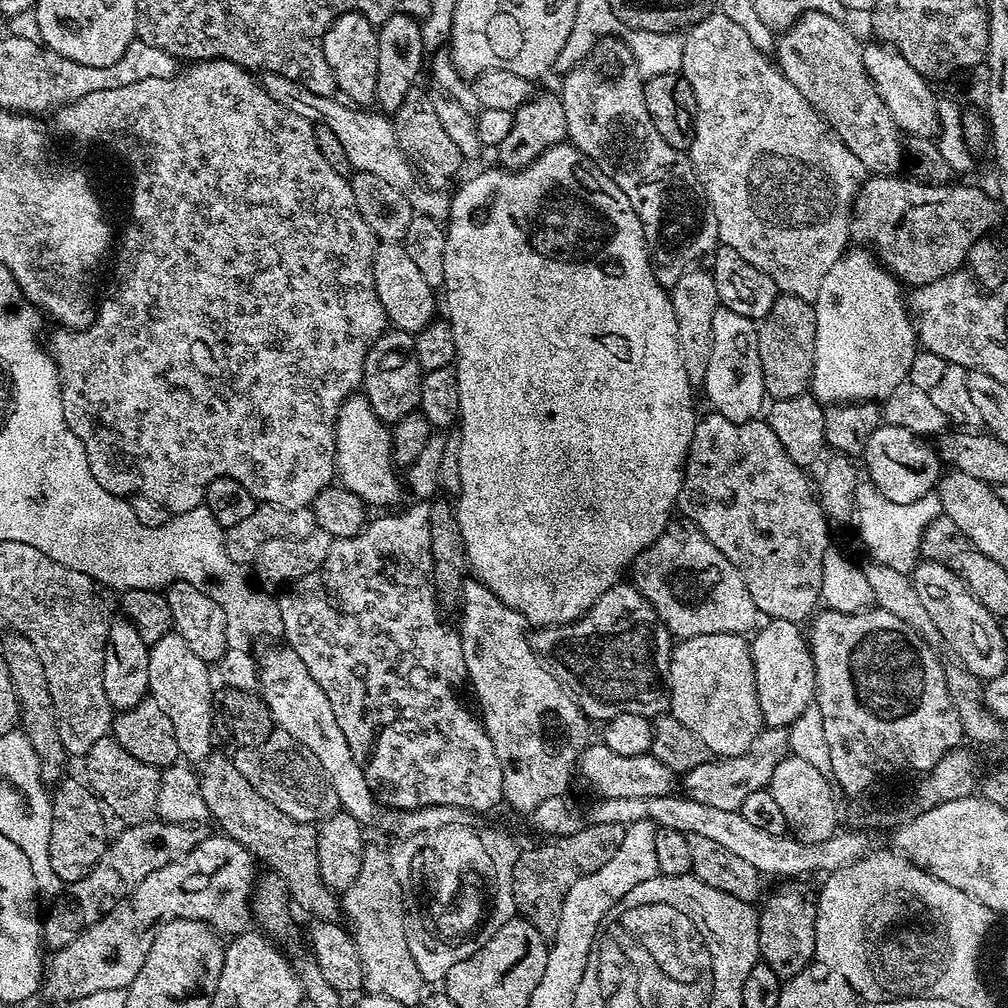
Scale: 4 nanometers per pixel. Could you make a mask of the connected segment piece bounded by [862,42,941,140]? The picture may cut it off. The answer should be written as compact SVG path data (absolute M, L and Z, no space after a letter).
M879 42L871 43L865 43L862 48L864 65L882 102L886 102L886 110L890 110L890 118L894 118L901 133L908 136L921 136L927 140L939 137L941 123L937 97L932 96L933 85L922 74L918 74L918 70L914 70L914 66L910 66L910 62L906 62L906 58L902 58L902 54L895 48Z

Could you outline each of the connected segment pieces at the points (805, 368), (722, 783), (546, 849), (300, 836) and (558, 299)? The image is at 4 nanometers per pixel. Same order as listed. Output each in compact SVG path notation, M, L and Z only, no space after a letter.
M777 295L770 314L758 324L758 354L762 362L764 391L772 400L785 400L809 391L814 370L816 309L797 296Z
M765 727L750 750L731 758L710 758L702 766L694 766L694 770L683 773L683 791L694 802L706 802L706 806L714 806L715 809L739 811L742 802L746 802L754 790L769 787L774 768L789 755L788 733L788 728Z
M589 822L582 830L578 830L578 834L548 838L543 841L545 844L540 844L537 848L524 848L519 853L513 868L513 896L517 913L523 919L531 922L545 938L555 936L558 930L558 920L562 914L562 902L566 898L570 886L574 886L574 882L578 882L578 878L598 870L598 866L606 866L606 862L610 862L610 858L614 858L614 850L618 850L618 846L622 846L624 830L625 825L622 824Z
M219 754L208 757L199 773L202 786L202 798L206 801L206 810L221 833L234 838L242 847L248 849L257 861L269 864L273 873L282 878L291 903L309 912L316 920L339 921L342 916L342 900L333 889L322 882L320 863L318 862L318 842L316 828L306 822L282 814L274 802L266 802L242 774L238 774L235 763Z
M565 142L546 150L534 162L530 162L525 168L509 170L499 166L488 168L485 172L480 172L477 176L472 176L460 189L456 196L451 197L452 209L448 211L446 221L446 278L442 289L442 300L448 303L448 313L446 319L452 326L454 336L454 346L456 347L456 358L454 367L458 386L460 387L460 453L456 456L456 464L460 467L460 497L455 497L454 507L458 526L462 530L462 542L464 543L464 554L466 564L469 569L474 571L475 579L492 591L492 593L506 606L518 610L528 619L529 625L547 626L549 624L569 624L594 606L610 586L621 583L620 576L631 569L635 559L644 549L649 548L653 542L662 534L662 530L673 519L674 509L677 507L676 499L680 493L680 483L684 477L684 463L688 461L688 447L694 438L698 411L696 404L692 401L694 385L686 378L686 370L682 370L682 358L678 350L678 322L674 318L674 306L669 289L665 288L652 269L652 263L648 257L648 243L642 230L642 222L638 222L638 214L634 214L634 208L630 206L630 198L614 186L602 170L598 170L596 163L586 154L582 154L571 142Z

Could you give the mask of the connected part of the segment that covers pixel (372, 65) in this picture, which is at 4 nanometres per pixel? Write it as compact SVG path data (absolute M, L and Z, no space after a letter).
M347 12L330 25L323 39L331 79L335 87L336 84L340 87L339 95L347 98L356 106L376 104L376 91L378 90L377 31L377 25L371 24L362 13Z

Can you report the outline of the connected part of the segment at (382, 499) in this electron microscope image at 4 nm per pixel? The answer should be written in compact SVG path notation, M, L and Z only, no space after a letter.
M353 394L349 396L347 400L342 402L336 419L336 476L339 483L346 490L358 494L358 498L362 498L365 505L392 504L400 496L400 484L402 488L401 473L399 476L396 471L398 468L392 454L392 433L389 425L380 420L378 414L374 414L365 395Z

